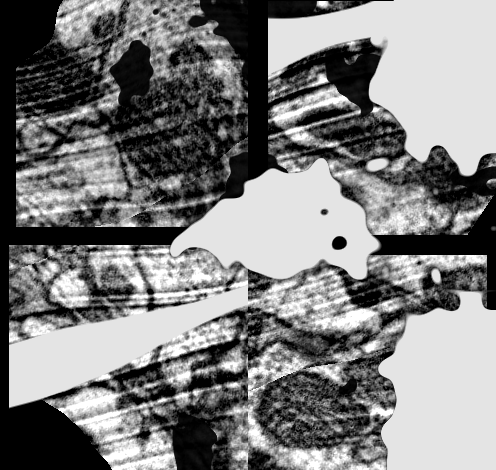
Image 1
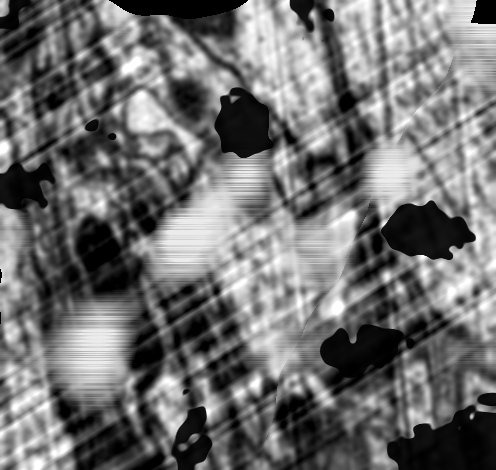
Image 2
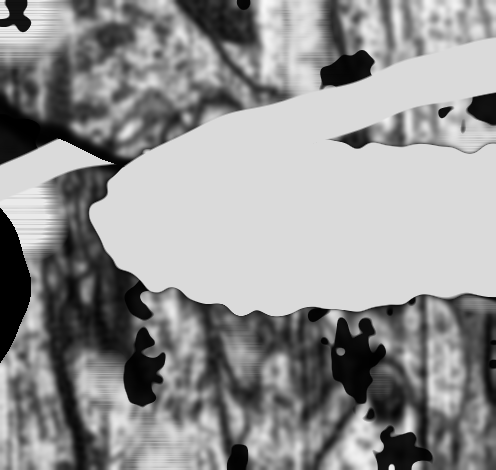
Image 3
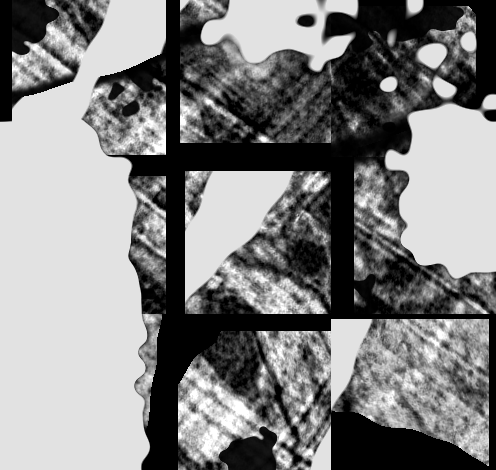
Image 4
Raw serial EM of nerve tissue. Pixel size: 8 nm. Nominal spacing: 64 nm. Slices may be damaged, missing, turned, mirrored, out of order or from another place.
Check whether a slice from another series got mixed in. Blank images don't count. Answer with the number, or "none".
1

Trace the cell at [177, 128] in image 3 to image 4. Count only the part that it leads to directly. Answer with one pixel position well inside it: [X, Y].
[264, 250]

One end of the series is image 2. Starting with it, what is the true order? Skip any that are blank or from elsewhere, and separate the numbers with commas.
2, 4, 3

